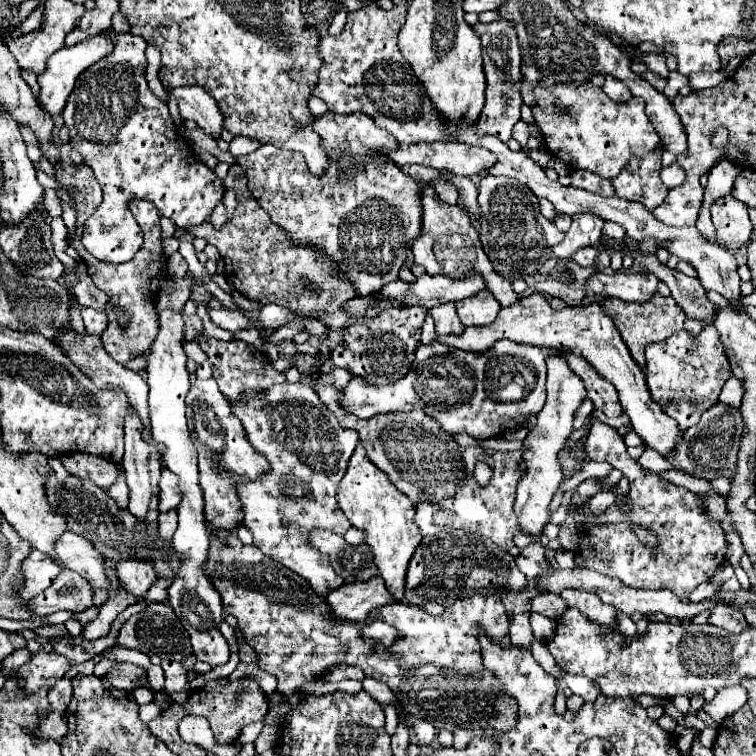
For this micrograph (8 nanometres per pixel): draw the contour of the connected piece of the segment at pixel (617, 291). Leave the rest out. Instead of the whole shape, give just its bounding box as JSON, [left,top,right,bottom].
[588,271,658,301]

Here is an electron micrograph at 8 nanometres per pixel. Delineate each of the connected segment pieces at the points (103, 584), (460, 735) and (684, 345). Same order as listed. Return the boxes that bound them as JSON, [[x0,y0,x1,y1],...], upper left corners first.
[[54,531,108,605],[454,729,486,749],[644,327,732,431]]

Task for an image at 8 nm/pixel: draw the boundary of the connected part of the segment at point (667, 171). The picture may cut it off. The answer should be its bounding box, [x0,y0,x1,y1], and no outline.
[660,163,684,187]

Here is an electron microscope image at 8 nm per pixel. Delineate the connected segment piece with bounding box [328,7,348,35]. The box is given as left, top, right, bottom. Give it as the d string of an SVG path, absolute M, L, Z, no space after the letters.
M342 7L336 13L334 19L332 20L331 25L328 28L328 32L331 35L338 35L339 33L341 33L346 23L347 13L348 11L345 7Z

